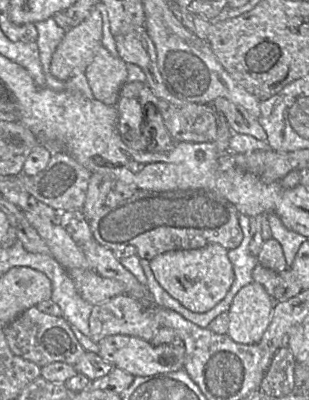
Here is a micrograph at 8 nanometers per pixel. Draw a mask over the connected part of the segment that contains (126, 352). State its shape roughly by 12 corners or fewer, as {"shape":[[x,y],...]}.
{"shape":[[128,335],[98,344],[102,359],[135,377],[176,372],[185,349]]}

